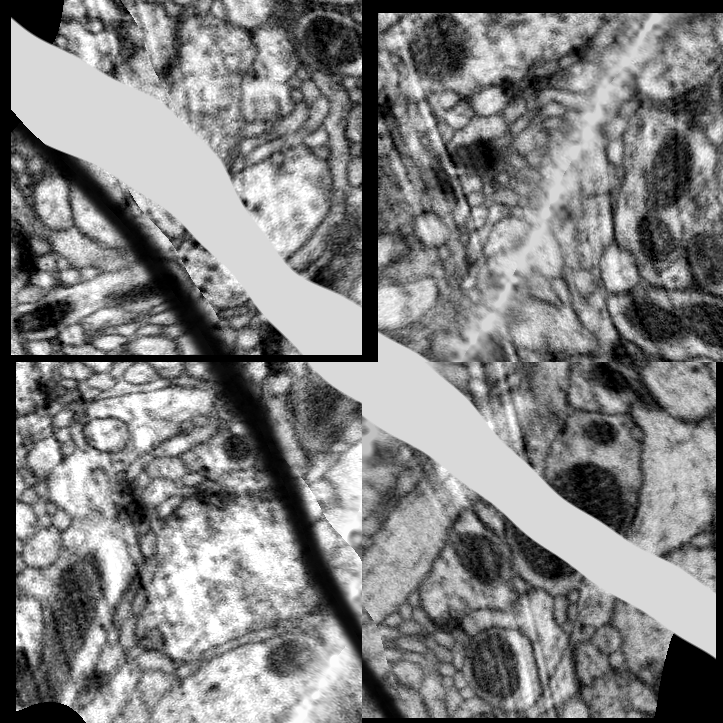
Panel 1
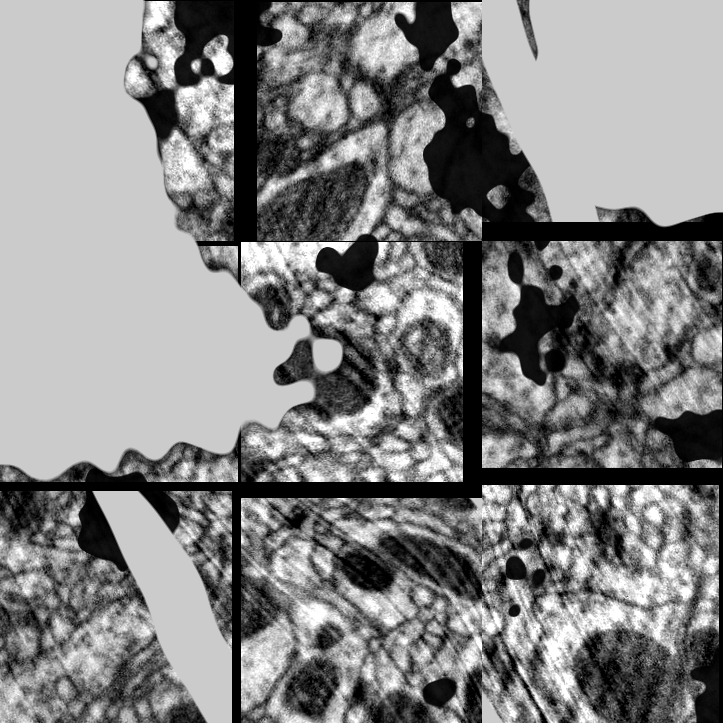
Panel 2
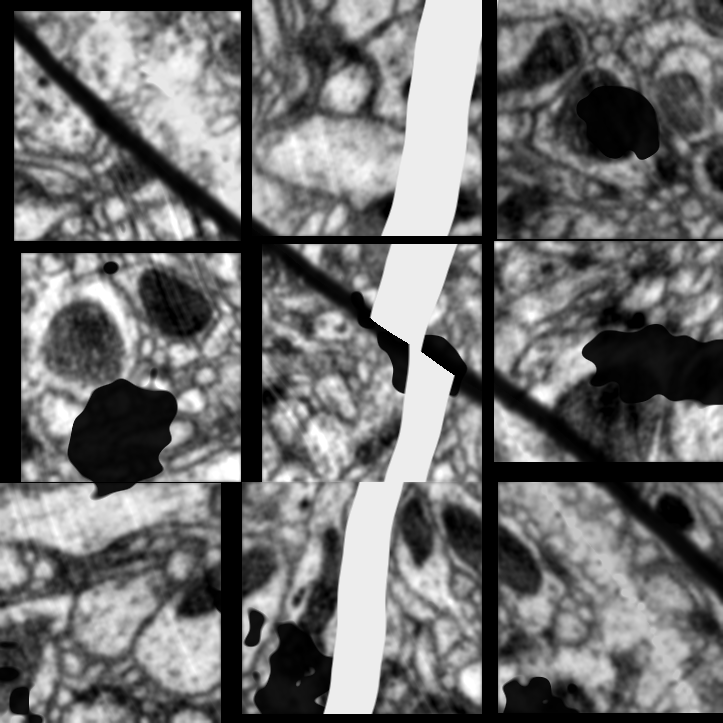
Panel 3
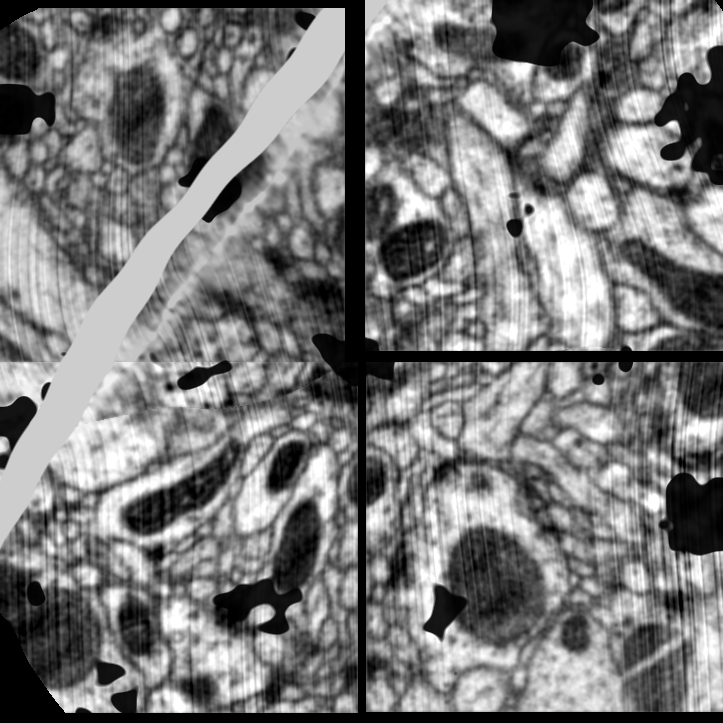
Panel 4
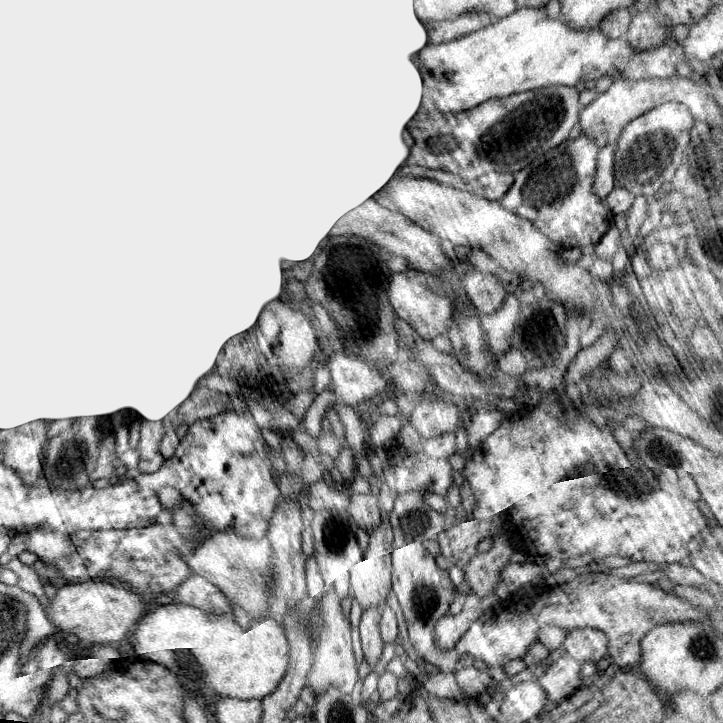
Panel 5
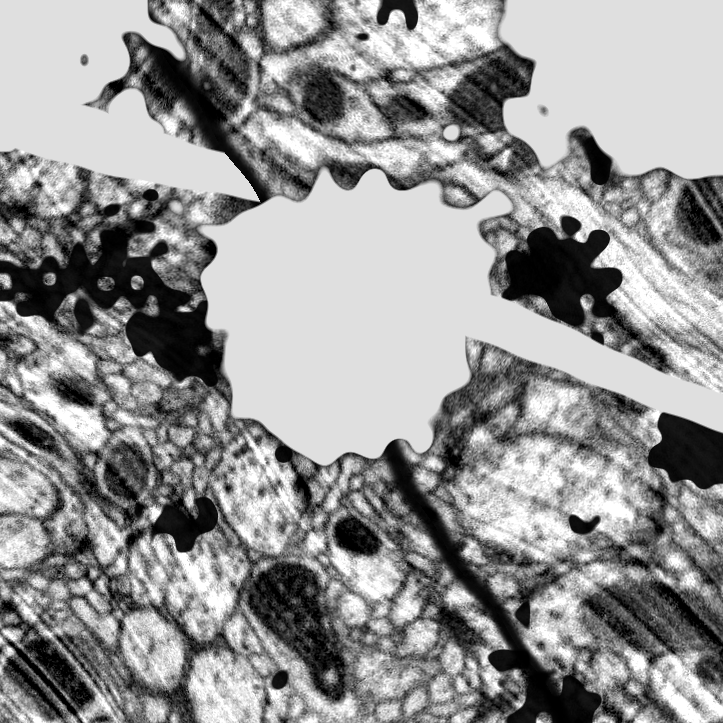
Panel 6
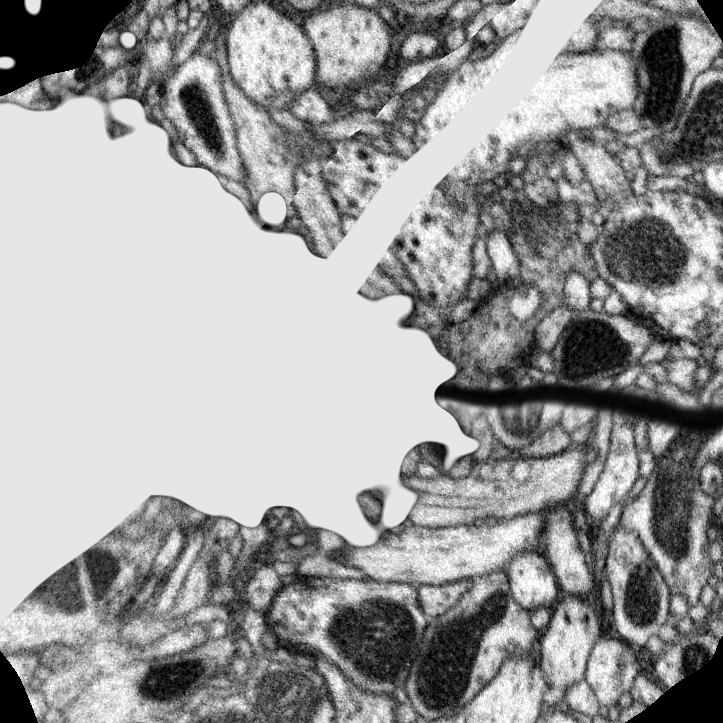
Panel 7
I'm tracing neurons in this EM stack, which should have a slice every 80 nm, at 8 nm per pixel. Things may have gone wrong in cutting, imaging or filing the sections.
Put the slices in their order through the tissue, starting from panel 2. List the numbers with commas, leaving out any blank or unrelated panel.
2, 3, 4, 7, 5, 1, 6

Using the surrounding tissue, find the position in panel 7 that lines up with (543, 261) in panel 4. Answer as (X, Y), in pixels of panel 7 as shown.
(491, 530)

